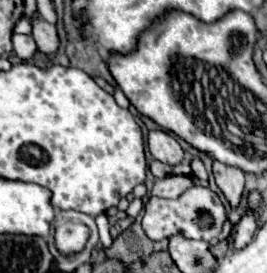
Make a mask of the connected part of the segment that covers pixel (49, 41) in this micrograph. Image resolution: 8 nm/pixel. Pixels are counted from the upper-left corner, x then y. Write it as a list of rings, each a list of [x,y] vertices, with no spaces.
[[[32,16],[26,18],[32,24],[32,38],[36,40],[36,46],[40,52],[44,52],[46,56],[52,56],[58,50],[58,32],[54,24],[48,24],[46,20],[42,20],[40,16]]]

